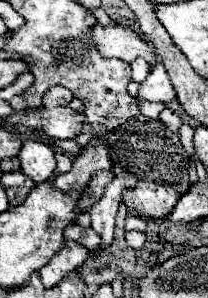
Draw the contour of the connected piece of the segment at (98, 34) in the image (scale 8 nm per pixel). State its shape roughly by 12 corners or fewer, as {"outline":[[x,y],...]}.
{"outline":[[115,25],[91,29],[103,57],[131,63],[157,61],[153,49],[133,29]]}

